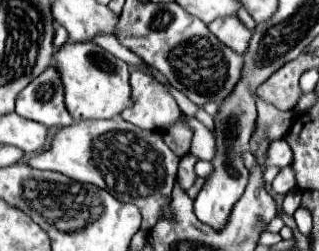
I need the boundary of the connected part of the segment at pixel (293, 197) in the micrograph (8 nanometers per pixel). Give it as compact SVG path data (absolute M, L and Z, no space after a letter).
M294 187L294 189L286 195L286 199L284 199L284 203L282 203L282 211L292 217L294 211L300 207L300 197L302 197L302 191L298 191L298 187Z

